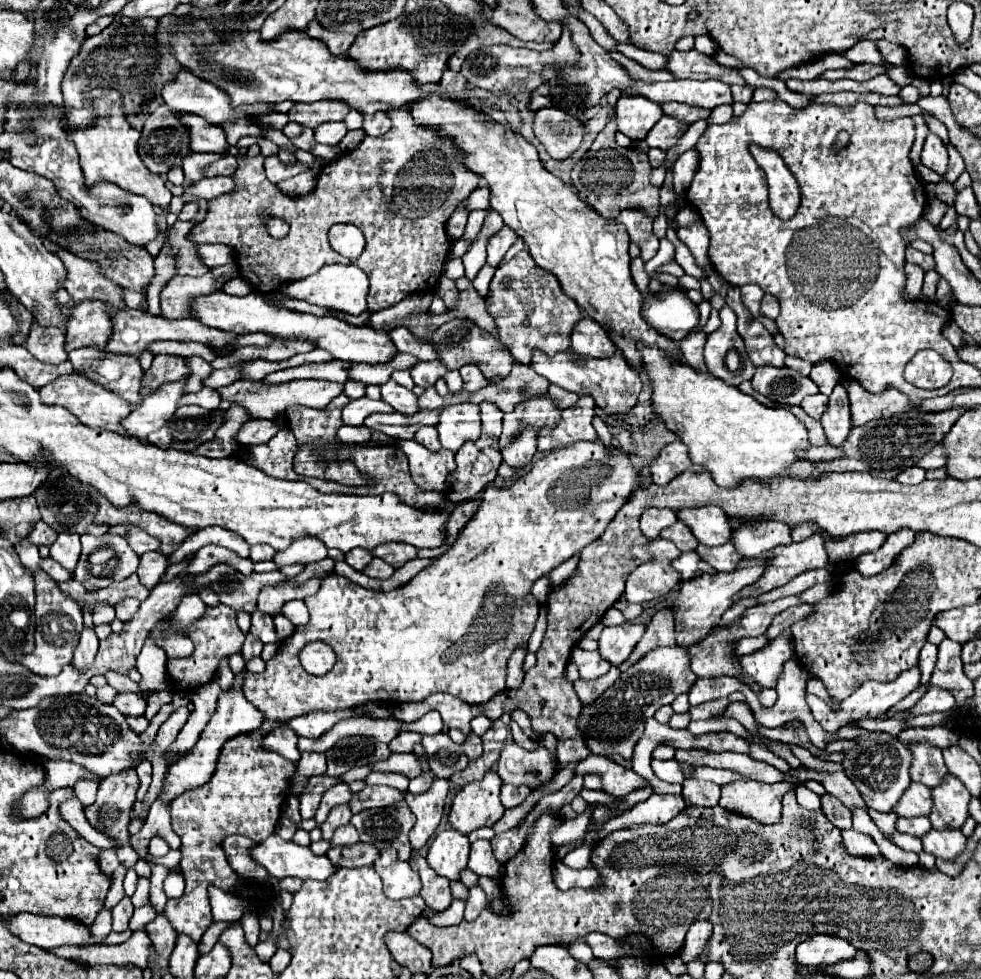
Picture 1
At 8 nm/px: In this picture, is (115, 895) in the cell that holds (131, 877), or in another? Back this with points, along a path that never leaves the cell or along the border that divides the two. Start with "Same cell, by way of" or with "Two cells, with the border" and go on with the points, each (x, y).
Two cells, with the border (126, 896), (123, 887), (123, 881), (127, 869)

